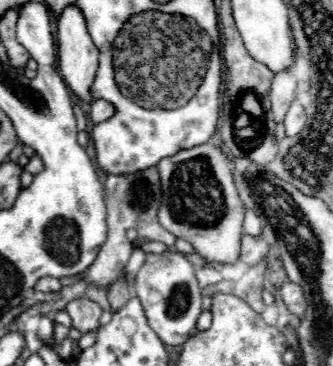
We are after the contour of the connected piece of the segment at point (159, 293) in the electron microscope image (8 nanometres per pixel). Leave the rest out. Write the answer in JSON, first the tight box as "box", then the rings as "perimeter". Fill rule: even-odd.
{"box":[134,251,202,347],"perimeter":[[[164,251],[160,255],[146,253],[146,263],[136,275],[134,291],[146,309],[148,325],[162,339],[162,343],[176,347],[198,333],[196,321],[202,313],[202,293],[194,275],[194,267],[186,255],[178,251]]]}

